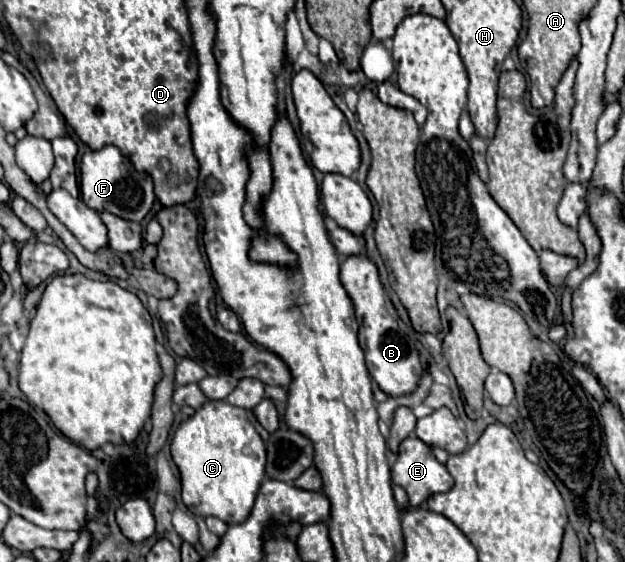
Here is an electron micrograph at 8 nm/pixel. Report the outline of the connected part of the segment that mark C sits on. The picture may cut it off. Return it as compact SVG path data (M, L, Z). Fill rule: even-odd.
M206 401L176 429L172 459L180 471L182 501L194 515L212 515L228 525L248 519L260 483L266 477L266 447L244 409L226 401Z

